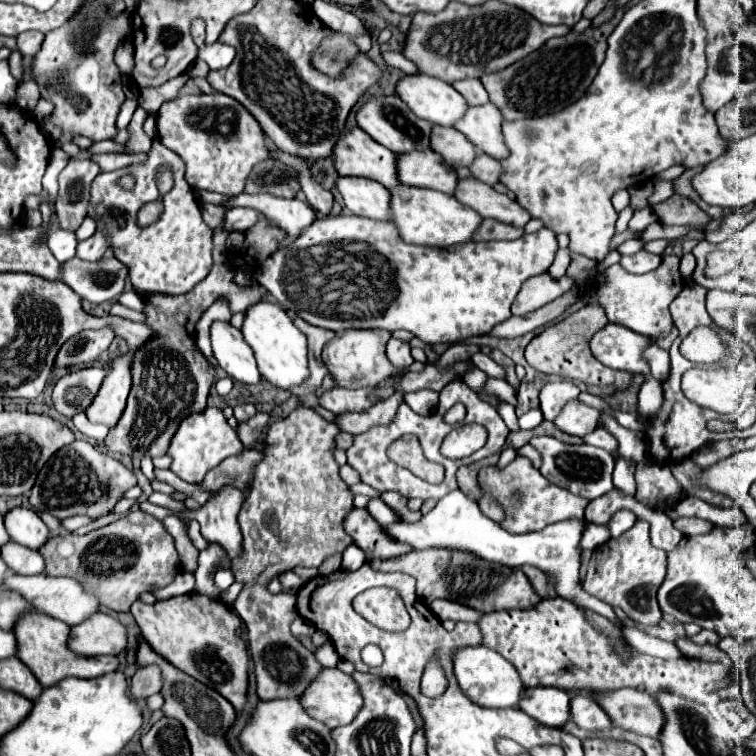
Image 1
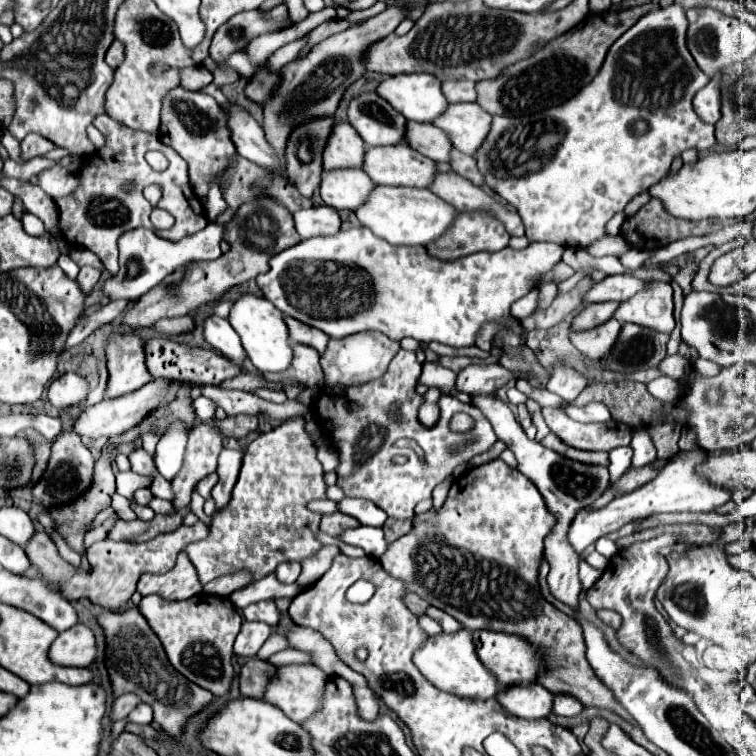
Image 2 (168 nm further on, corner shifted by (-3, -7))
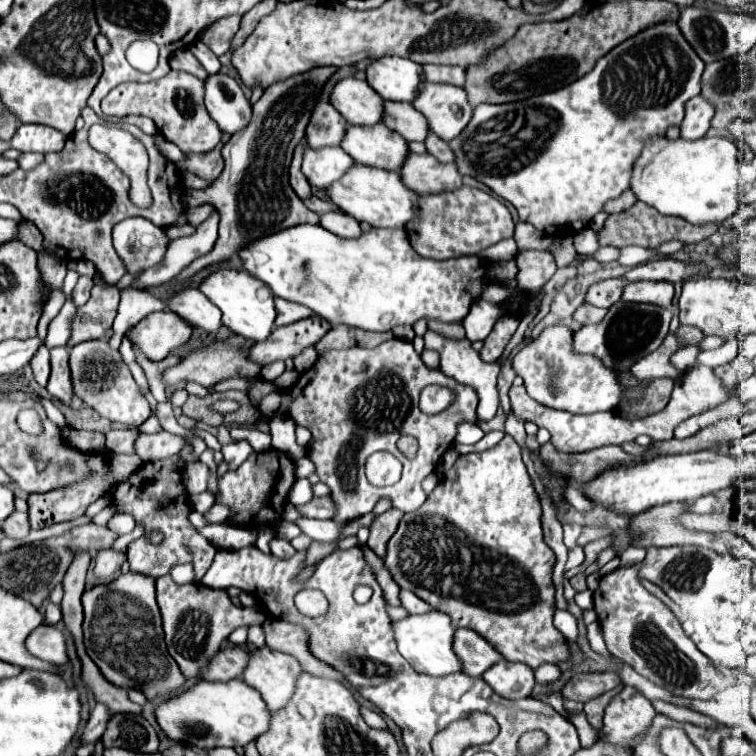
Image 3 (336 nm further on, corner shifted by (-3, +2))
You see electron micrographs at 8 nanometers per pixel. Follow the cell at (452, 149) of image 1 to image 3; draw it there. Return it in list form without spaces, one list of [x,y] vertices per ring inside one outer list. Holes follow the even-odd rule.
[[[383,101],[383,123],[405,141],[425,141],[427,119],[411,103]]]

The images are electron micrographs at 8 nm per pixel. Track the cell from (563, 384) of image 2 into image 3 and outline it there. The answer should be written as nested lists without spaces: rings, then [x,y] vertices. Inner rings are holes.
[[[617,301],[615,305],[609,307],[607,315],[599,325],[583,325],[579,331],[573,335],[575,351],[581,353],[595,353],[597,357],[603,359],[605,365],[611,365],[613,369],[625,371],[629,365],[635,361],[643,359],[649,353],[655,351],[665,335],[669,333],[669,323],[671,323],[671,309],[659,307],[659,305],[649,305],[649,303],[629,303],[629,301]],[[647,325],[649,325],[649,335],[647,335]]]

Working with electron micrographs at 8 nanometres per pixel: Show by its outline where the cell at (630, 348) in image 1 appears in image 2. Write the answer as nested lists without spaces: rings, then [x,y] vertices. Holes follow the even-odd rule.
[[[611,318],[603,326],[597,326],[595,330],[573,332],[571,334],[571,342],[587,358],[591,358],[593,362],[601,362],[603,358],[609,356],[611,348],[619,340],[621,328],[623,328],[623,324],[619,324],[615,318]]]

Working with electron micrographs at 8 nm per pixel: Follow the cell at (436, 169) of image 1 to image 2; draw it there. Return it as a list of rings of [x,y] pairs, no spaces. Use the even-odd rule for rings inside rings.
[[[379,146],[367,150],[367,170],[377,184],[431,188],[437,166],[409,146]]]

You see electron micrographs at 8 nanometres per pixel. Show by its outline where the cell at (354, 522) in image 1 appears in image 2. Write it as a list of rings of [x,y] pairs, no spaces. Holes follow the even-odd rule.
[[[335,512],[335,514],[325,514],[323,522],[321,522],[321,532],[331,534],[331,536],[341,536],[345,530],[349,528],[357,528],[361,526],[357,518],[347,516],[343,512]]]

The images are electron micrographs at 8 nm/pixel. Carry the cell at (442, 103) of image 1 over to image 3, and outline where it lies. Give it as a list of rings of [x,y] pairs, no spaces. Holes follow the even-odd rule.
[[[385,55],[367,67],[367,83],[385,101],[413,101],[425,83],[421,65],[397,55]]]

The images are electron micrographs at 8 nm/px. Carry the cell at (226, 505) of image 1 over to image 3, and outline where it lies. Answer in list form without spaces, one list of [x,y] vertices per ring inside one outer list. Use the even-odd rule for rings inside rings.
[[[241,439],[241,441],[233,441],[229,445],[223,445],[221,453],[223,453],[225,461],[229,463],[229,469],[237,469],[253,453],[253,447],[249,445],[249,441]]]

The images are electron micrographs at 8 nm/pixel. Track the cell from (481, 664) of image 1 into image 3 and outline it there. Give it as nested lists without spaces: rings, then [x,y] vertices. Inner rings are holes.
[[[429,611],[421,615],[407,615],[405,619],[391,623],[395,633],[395,643],[399,653],[411,663],[411,667],[419,673],[441,677],[447,673],[461,671],[461,663],[451,649],[451,635],[455,633],[451,619],[441,611]]]

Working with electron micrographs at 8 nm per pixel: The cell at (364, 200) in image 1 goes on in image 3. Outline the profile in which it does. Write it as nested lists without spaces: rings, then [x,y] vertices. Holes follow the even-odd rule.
[[[307,147],[303,151],[303,175],[307,181],[319,189],[325,189],[331,185],[331,181],[337,181],[349,167],[351,157],[343,153],[341,147],[323,147],[323,149],[311,149]]]

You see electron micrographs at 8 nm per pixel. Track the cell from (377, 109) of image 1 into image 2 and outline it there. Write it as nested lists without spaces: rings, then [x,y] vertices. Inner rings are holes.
[[[365,92],[351,100],[349,122],[367,146],[395,146],[407,142],[407,118],[379,94]]]

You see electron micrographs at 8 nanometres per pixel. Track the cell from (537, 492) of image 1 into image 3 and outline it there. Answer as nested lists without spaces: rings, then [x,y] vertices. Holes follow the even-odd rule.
[[[505,435],[495,447],[487,449],[487,451],[477,451],[477,453],[469,453],[469,455],[459,455],[455,465],[445,473],[443,481],[427,495],[427,501],[413,513],[405,513],[395,535],[391,537],[389,545],[387,545],[387,555],[385,555],[385,567],[391,571],[393,581],[401,587],[401,589],[409,589],[413,591],[417,597],[421,597],[425,603],[429,603],[435,611],[443,611],[451,617],[451,623],[455,627],[467,627],[477,631],[481,637],[485,637],[495,649],[499,649],[499,653],[509,659],[509,661],[519,661],[529,665],[531,669],[537,669],[541,663],[549,661],[551,664],[557,665],[561,661],[565,661],[569,657],[567,651],[567,643],[565,637],[555,629],[553,625],[553,613],[555,613],[555,587],[551,583],[551,571],[555,565],[555,553],[545,545],[543,541],[543,531],[541,531],[541,503],[537,493],[533,491],[531,479],[527,475],[527,469],[521,461],[521,447],[515,443],[515,439],[511,435]]]

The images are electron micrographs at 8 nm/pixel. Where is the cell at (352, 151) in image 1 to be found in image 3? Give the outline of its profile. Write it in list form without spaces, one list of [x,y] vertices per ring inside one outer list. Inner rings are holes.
[[[319,101],[313,107],[311,121],[305,131],[305,141],[311,149],[339,145],[343,139],[345,127],[347,127],[347,121],[343,121],[343,117],[339,117],[339,113],[327,101]]]

